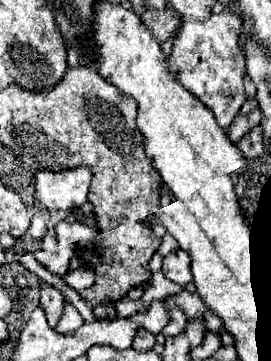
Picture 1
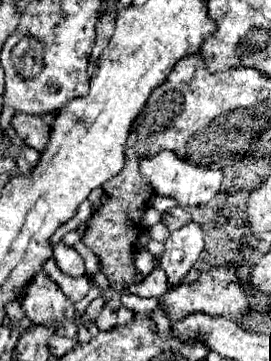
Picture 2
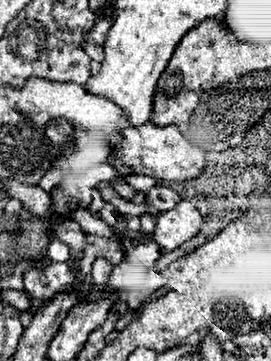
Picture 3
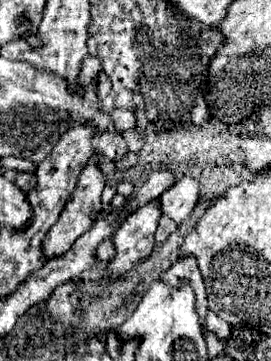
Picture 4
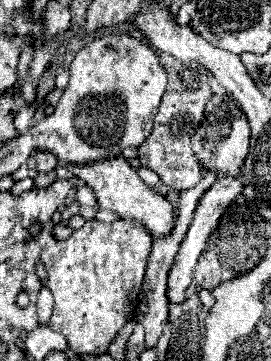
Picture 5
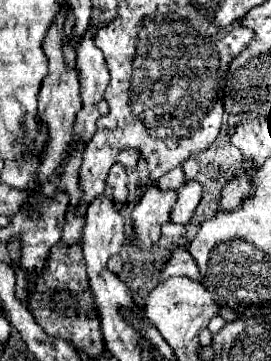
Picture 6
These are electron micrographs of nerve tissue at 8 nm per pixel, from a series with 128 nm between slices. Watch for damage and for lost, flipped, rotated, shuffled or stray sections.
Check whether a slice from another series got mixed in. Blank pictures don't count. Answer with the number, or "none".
5

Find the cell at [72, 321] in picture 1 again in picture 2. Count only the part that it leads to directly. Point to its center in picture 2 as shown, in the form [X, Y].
[184, 248]

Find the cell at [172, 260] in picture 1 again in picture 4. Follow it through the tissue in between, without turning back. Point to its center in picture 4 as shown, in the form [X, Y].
[106, 251]

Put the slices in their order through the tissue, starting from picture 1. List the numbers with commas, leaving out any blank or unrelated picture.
1, 2, 3, 4, 6

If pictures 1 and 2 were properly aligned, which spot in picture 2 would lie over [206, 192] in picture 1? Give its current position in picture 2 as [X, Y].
[32, 184]

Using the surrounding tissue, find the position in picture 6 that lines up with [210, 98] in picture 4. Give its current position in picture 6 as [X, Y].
[211, 109]

